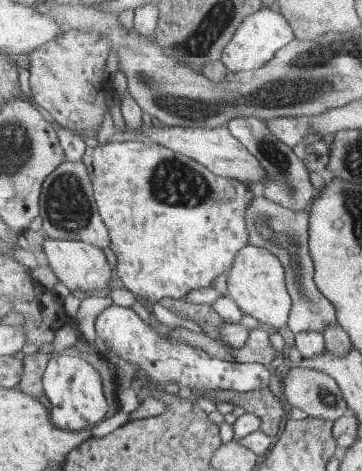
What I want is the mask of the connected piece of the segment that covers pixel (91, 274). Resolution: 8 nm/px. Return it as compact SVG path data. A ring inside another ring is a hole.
M47 236L44 240L43 251L47 257L48 266L59 281L65 285L68 292L76 295L91 295L104 294L110 289L114 268L108 263L100 247L80 240L52 239Z

